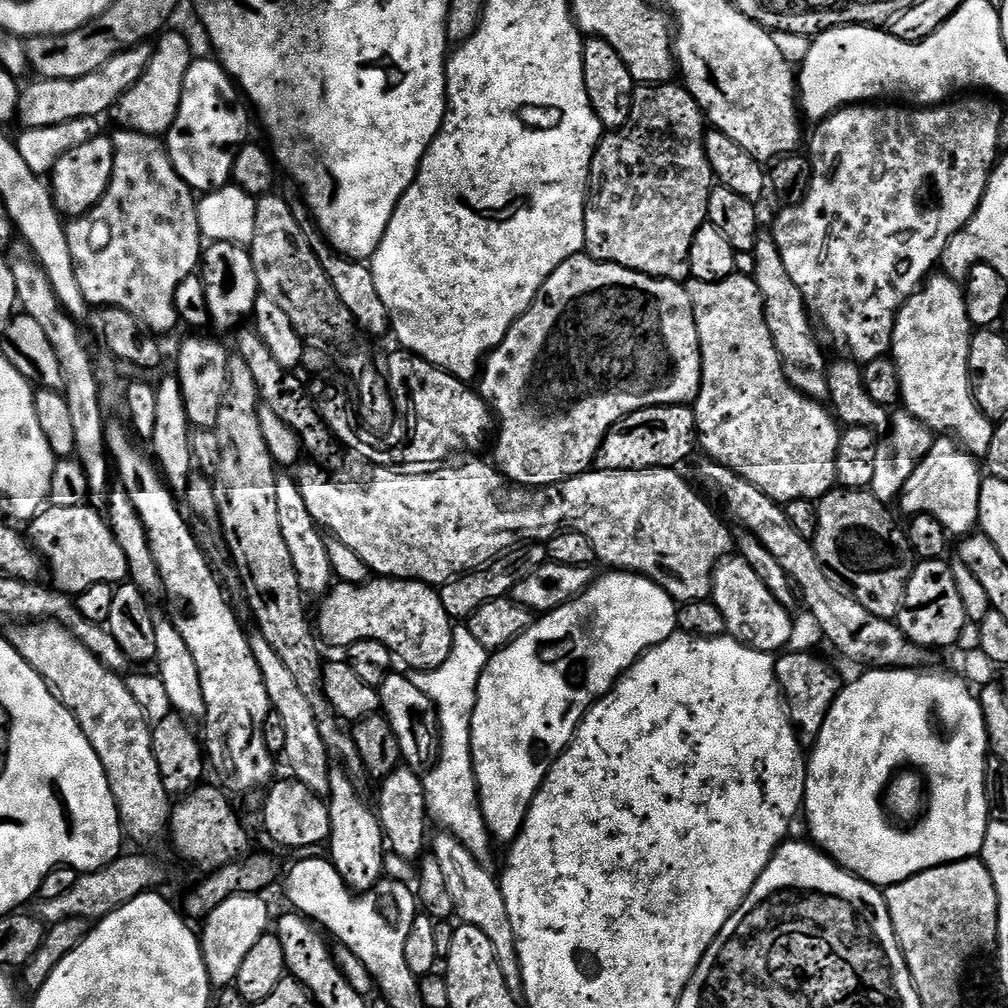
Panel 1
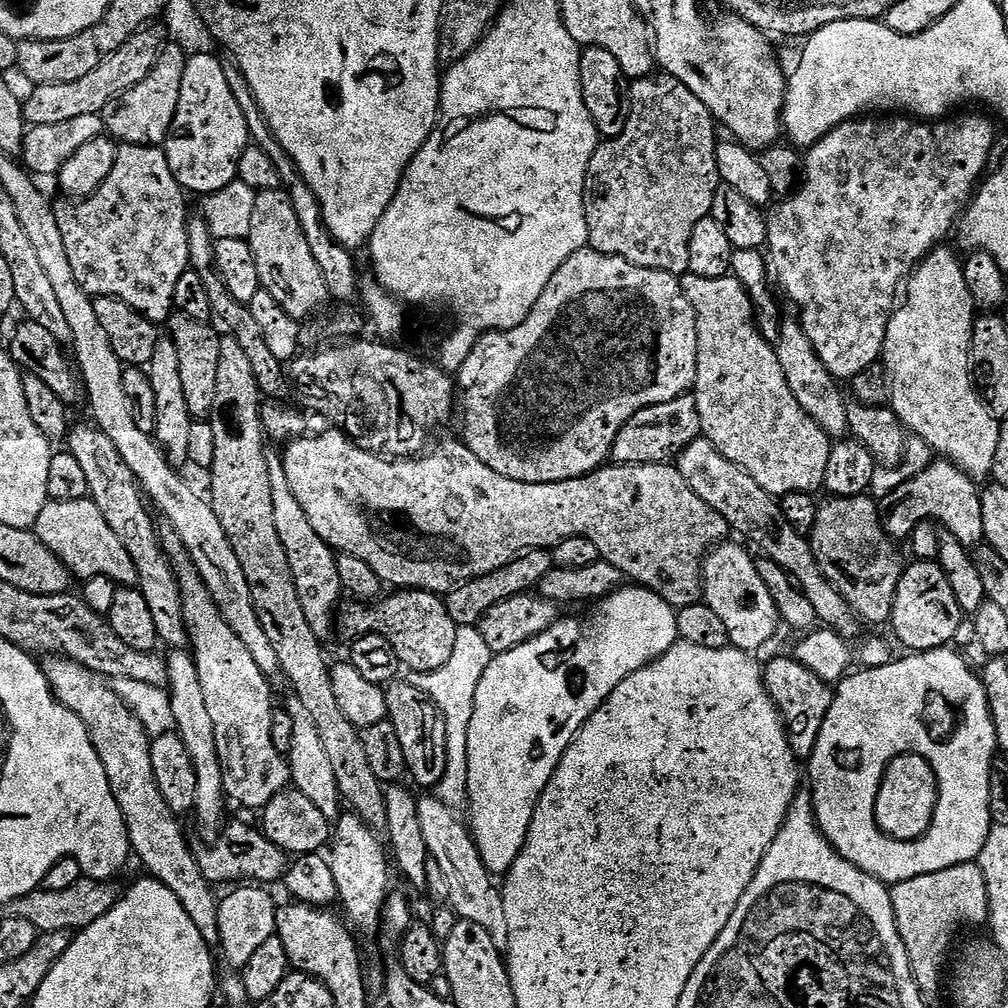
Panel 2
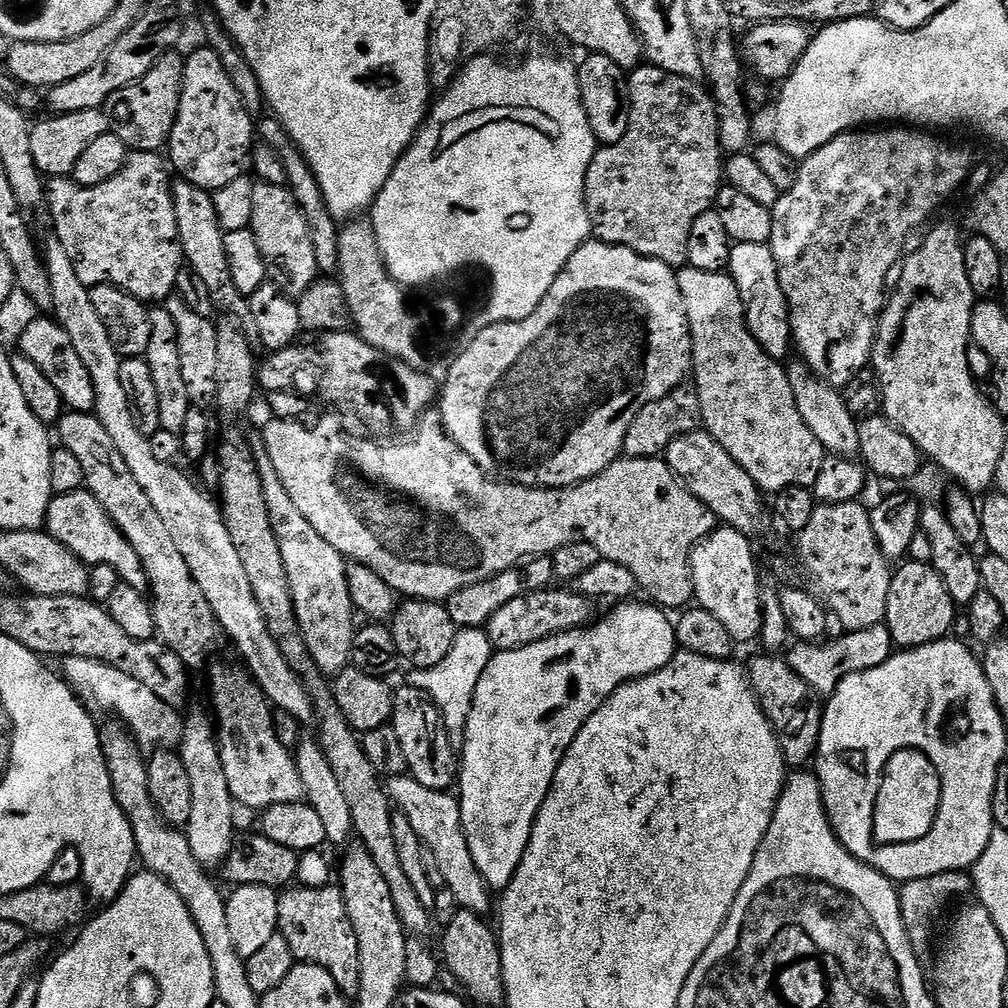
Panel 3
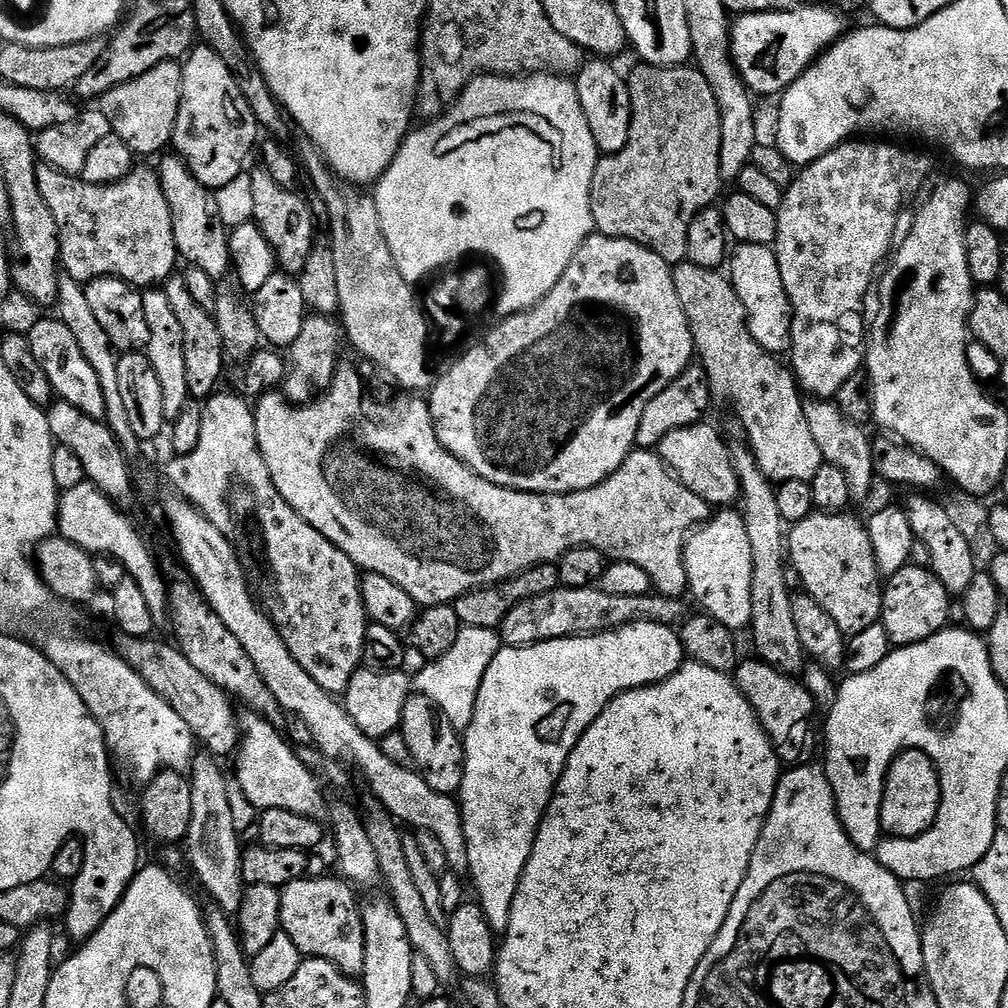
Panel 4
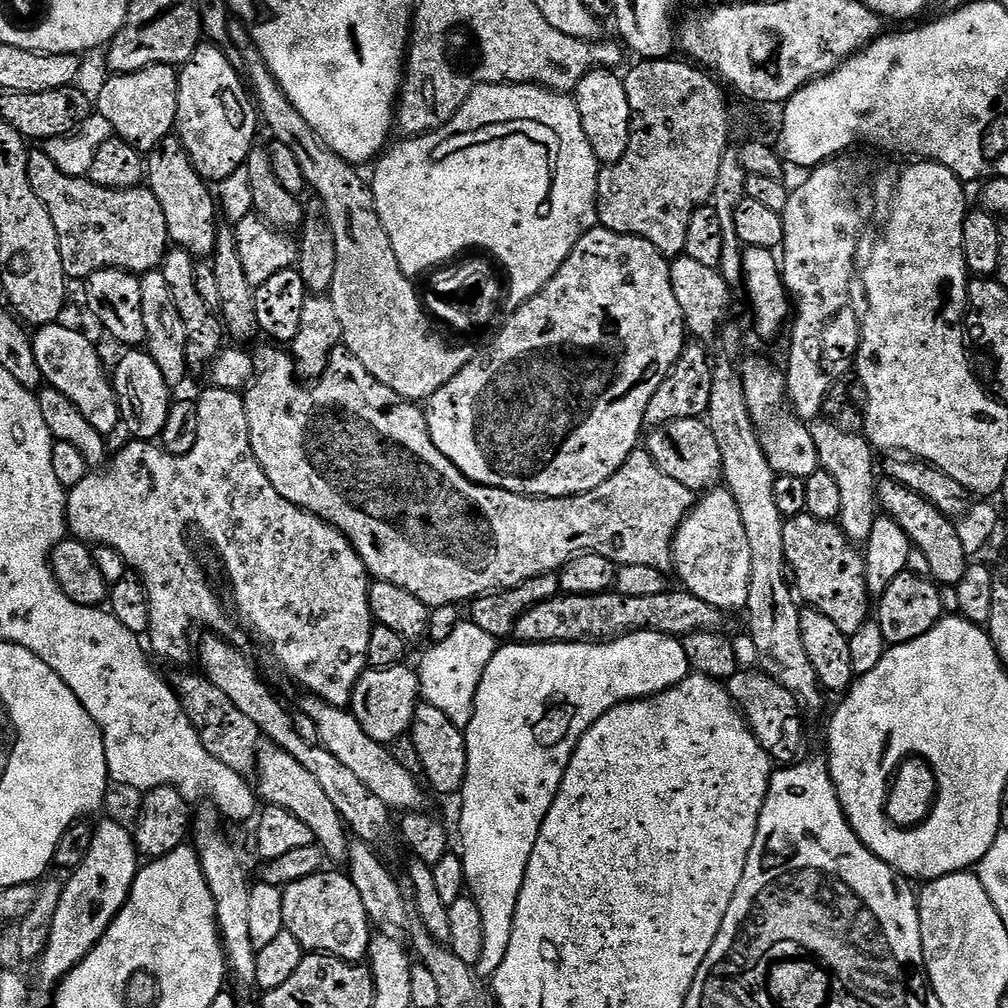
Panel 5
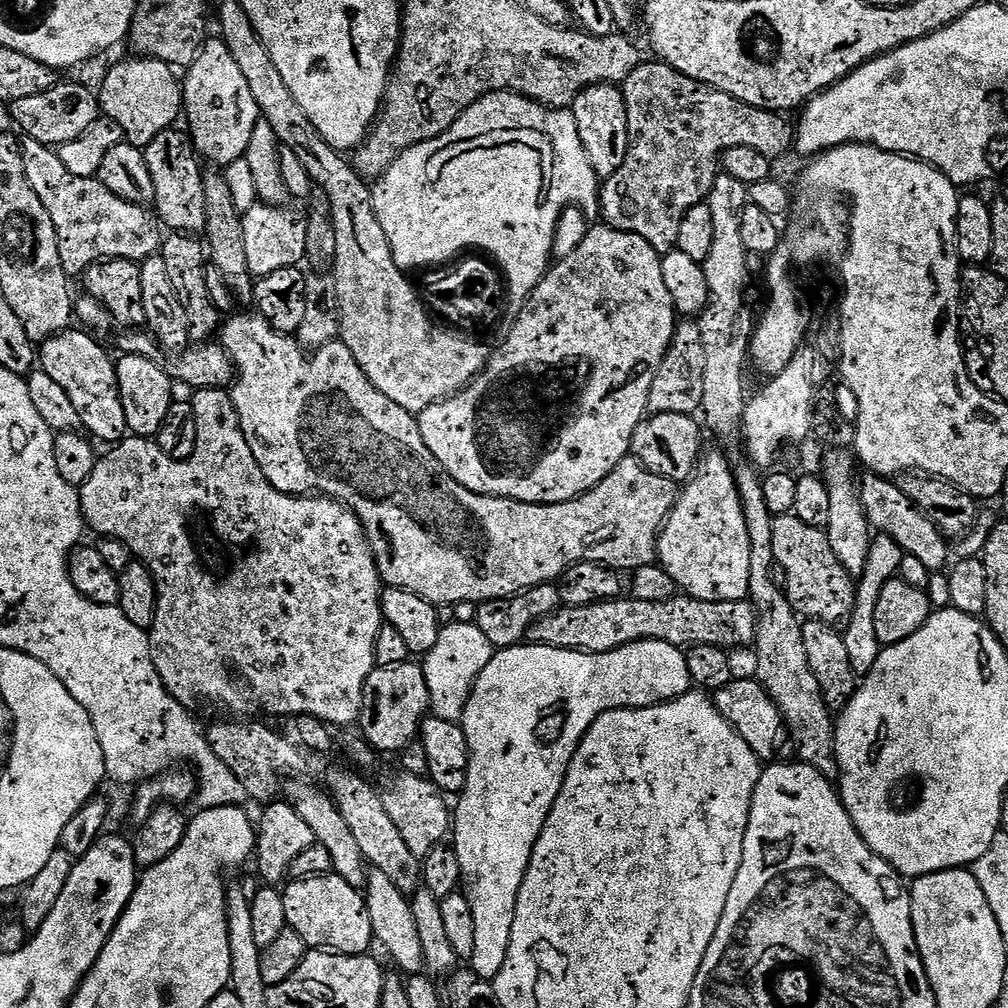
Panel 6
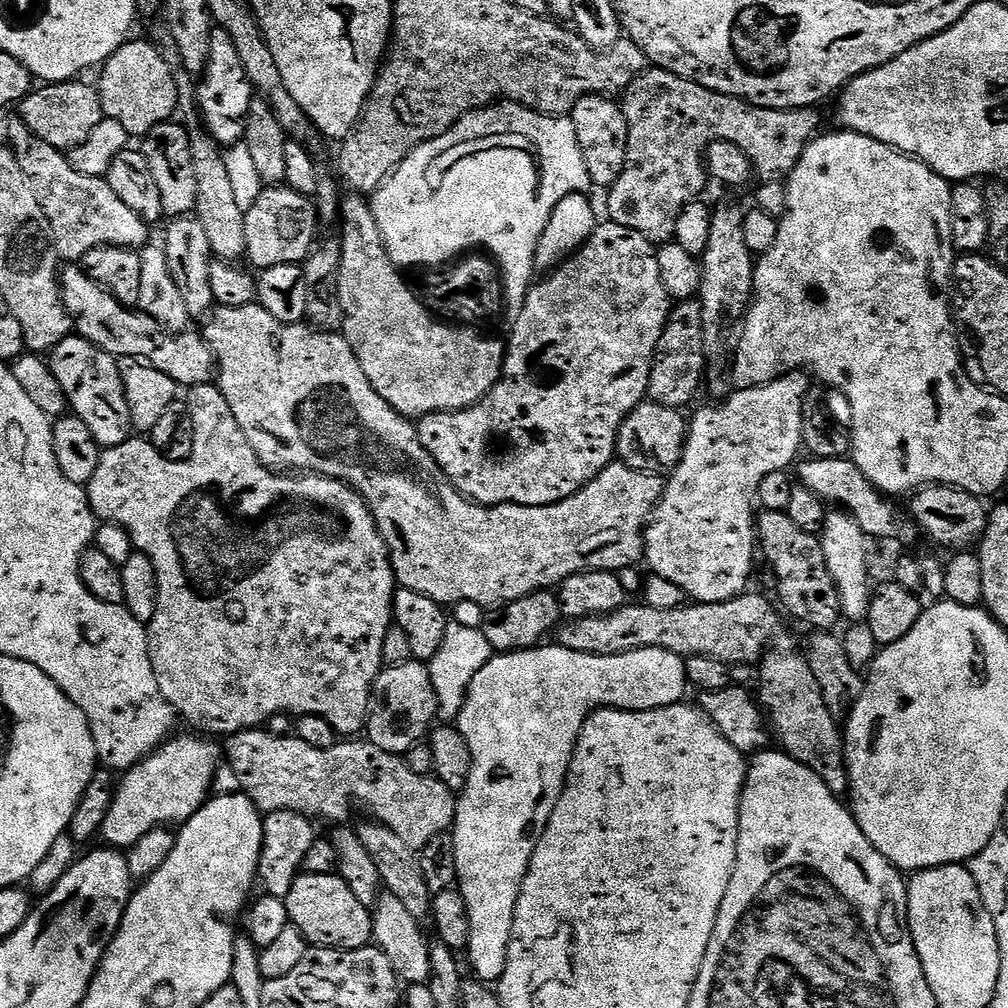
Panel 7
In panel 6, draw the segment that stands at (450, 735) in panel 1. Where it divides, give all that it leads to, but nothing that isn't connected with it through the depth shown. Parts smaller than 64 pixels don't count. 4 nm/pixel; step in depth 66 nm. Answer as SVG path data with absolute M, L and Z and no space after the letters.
M453 622L443 625L438 634L438 642L434 642L434 650L423 653L422 667L426 674L426 688L428 690L428 703L431 711L438 718L446 718L457 722L463 721L464 711L468 705L470 694L486 666L491 662L494 649L490 638L482 634L479 623Z

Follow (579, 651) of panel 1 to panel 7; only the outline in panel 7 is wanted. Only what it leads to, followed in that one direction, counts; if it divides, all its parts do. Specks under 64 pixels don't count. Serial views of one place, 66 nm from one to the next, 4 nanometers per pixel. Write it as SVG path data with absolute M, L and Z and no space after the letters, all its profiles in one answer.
M537 646L534 648L527 648L521 652L505 652L503 654L493 655L490 662L486 662L486 666L482 666L482 670L478 670L478 674L474 674L474 682L470 682L470 690L466 694L466 702L462 706L460 716L455 720L455 727L460 729L462 738L466 738L466 746L470 746L470 754L472 755L472 769L470 770L470 778L468 784L464 787L463 792L459 793L456 801L456 822L451 829L450 835L454 838L454 850L458 850L458 874L456 875L456 884L458 885L458 891L462 894L462 898L466 902L466 910L470 914L470 942L466 949L466 957L472 963L472 968L476 971L475 979L483 982L489 986L495 985L501 978L502 974L506 970L506 962L508 961L508 951L510 950L510 942L512 941L512 927L514 926L514 910L518 906L518 894L520 893L520 887L522 882L526 878L528 873L528 867L530 866L530 858L534 854L534 850L538 846L538 842L542 838L542 834L546 830L546 826L550 822L550 814L554 814L554 810L558 806L558 802L562 798L562 790L564 789L564 783L568 777L568 767L572 761L572 755L576 749L576 743L580 737L580 732L584 728L584 724L588 721L589 716L593 712L600 711L601 708L619 708L621 712L645 712L646 710L654 710L655 708L665 708L666 706L674 706L681 703L685 699L684 691L690 688L690 683L687 676L687 666L685 664L685 657L678 654L670 654L670 650L658 650L657 648L639 648L638 650L630 650L629 652L623 652L622 654L614 654L613 656L595 656L594 654L586 654L585 652L575 652L574 650L566 650L559 646Z

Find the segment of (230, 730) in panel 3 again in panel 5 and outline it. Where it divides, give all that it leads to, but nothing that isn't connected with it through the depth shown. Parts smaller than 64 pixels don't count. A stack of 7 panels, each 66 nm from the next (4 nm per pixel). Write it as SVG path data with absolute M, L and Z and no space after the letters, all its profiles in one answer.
M275 746L261 747L256 762L256 772L258 777L260 776L259 799L265 805L290 810L290 814L302 818L302 822L310 826L316 843L324 851L325 857L331 863L332 860L336 863L333 865L347 865L350 843L348 825L345 824L342 814L338 814L334 802L330 802L330 797L322 791L322 785L315 780L314 774L310 774L310 770L306 770L306 766L297 762L289 752Z

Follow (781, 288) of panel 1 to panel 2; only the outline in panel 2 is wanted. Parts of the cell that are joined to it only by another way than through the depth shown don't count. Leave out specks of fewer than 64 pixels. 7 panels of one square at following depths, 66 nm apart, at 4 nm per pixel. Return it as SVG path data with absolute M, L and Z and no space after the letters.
M785 315L781 319L780 337L774 343L782 374L786 374L786 382L794 398L798 398L798 406L802 406L802 410L806 410L806 414L810 414L810 418L814 418L814 422L818 422L818 426L822 426L822 430L826 430L829 437L847 437L849 401L844 400L840 393L841 385L832 377L830 370L822 366L822 358L818 358L814 346L810 344L810 338L804 333L799 315L791 315Z

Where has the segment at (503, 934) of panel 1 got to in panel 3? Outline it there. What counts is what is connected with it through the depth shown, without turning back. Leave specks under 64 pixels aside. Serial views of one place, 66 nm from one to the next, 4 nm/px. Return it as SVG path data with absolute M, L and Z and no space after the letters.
M407 774L391 777L386 787L393 805L402 815L410 818L410 826L414 826L418 838L424 842L427 855L434 862L438 862L439 879L443 887L448 888L450 894L454 894L461 909L477 914L488 914L491 908L493 911L494 892L488 887L482 874L478 874L478 866L474 866L474 854L470 854L470 846L466 842L462 826L459 799L448 790L429 790L422 786L422 782Z

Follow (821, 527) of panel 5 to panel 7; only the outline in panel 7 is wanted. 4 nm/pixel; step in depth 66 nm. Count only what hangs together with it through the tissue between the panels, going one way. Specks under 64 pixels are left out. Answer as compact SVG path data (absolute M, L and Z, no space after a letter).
M761 511L758 516L758 544L762 549L762 556L768 559L768 564L772 567L772 572L776 575L776 592L780 595L779 603L784 603L783 611L793 616L796 620L801 620L804 624L809 624L809 629L821 632L831 632L839 629L842 624L842 613L840 611L840 595L832 578L830 570L826 566L826 554L822 554L819 535L798 530L794 522L790 522L787 512L766 512Z

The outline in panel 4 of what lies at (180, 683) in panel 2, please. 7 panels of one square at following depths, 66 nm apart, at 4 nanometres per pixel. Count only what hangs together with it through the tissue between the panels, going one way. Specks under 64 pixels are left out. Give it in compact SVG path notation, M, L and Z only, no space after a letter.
M200 754L193 759L190 769L192 789L190 790L191 813L190 830L186 841L186 864L194 875L200 879L202 887L208 891L208 900L220 907L229 918L235 917L242 906L245 883L242 874L242 834L234 826L234 810L230 810L230 794L228 793L230 782L224 778L224 772L220 769L221 761L211 754Z

